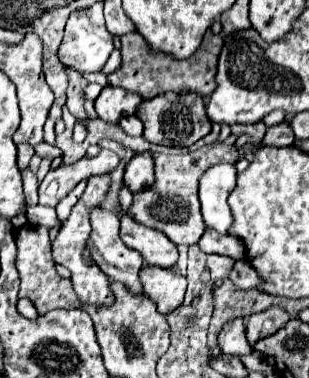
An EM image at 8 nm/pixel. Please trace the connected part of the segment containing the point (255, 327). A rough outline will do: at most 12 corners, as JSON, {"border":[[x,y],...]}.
{"border":[[269,307],[247,319],[247,341],[277,333],[289,315]]}

